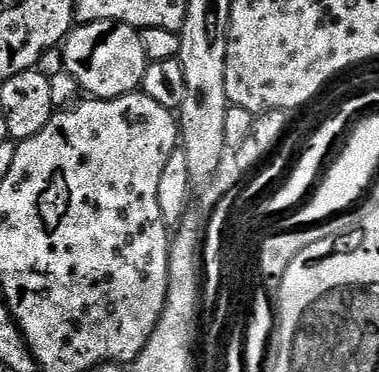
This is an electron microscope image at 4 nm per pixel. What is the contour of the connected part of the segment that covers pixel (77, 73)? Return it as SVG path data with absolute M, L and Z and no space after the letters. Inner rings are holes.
M120 21L76 24L61 46L66 76L71 76L87 92L84 94L95 99L110 99L136 92L143 84L149 64L139 35L140 30Z

